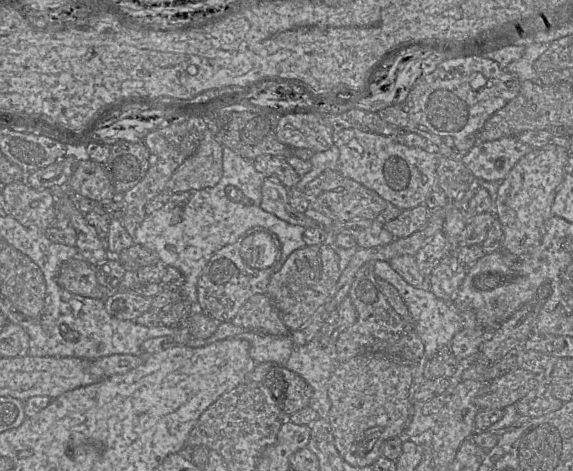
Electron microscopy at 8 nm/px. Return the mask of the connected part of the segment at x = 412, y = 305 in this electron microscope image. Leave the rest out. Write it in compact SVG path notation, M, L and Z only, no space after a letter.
M386 261L374 262L374 274L393 285L402 297L414 321L414 329L421 339L425 356L432 358L443 346L448 346L452 338L464 325L459 312L450 304L438 298L428 287L414 287L407 283Z

